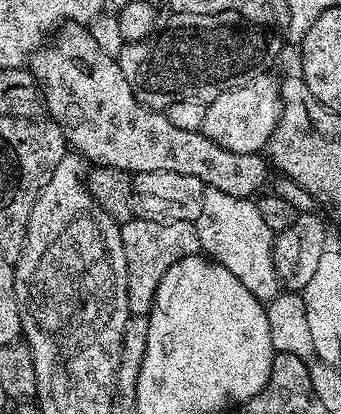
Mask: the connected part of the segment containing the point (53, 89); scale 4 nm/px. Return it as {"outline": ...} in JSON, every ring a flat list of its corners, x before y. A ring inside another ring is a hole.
{"outline":[[65,24,60,27,59,33,61,35,53,43,50,41,33,51,27,66,40,89,48,117,60,126,68,145,82,158,98,166,114,166,131,175,143,172,179,172,183,176,195,176,206,187,239,198,252,199,264,188,270,167,260,153,236,154,220,147,202,132,175,128,168,113,143,106,133,95,131,84,127,84,121,71,120,61,114,55,103,52,103,48,95,44,93,33,84,25]]}

